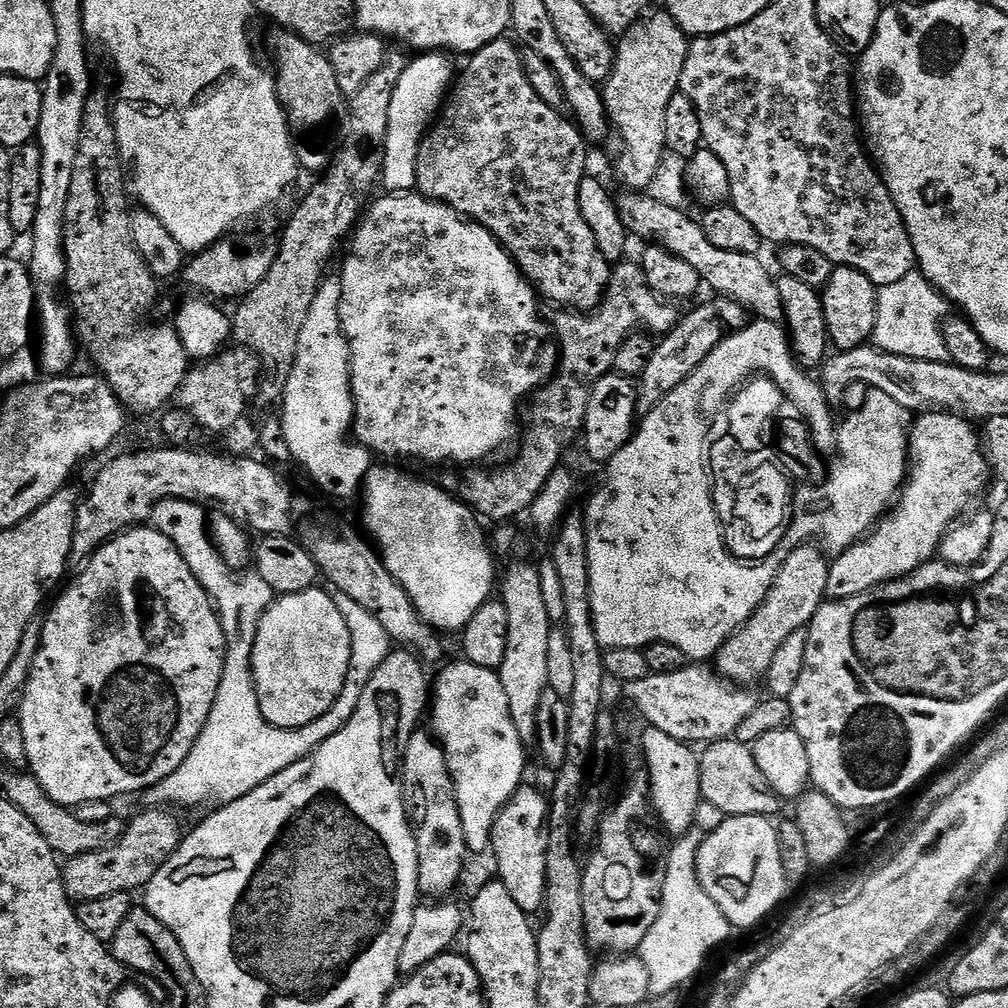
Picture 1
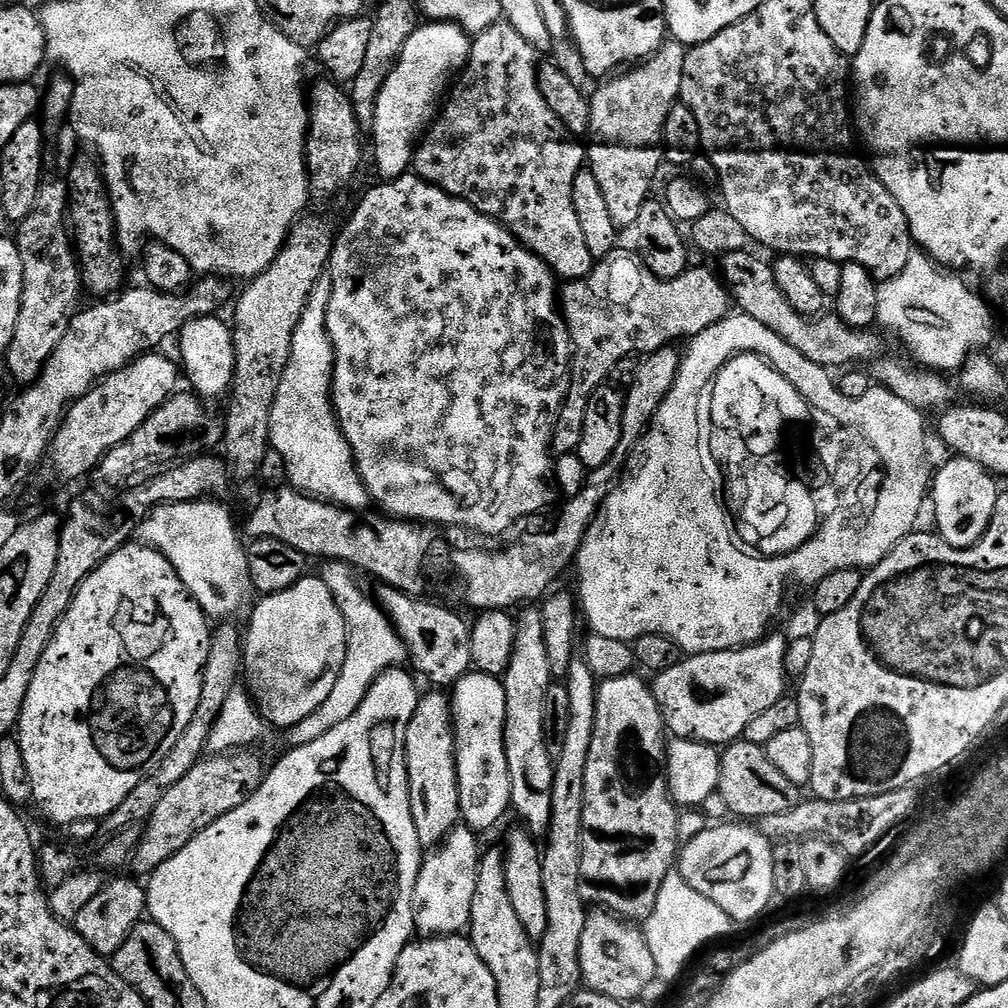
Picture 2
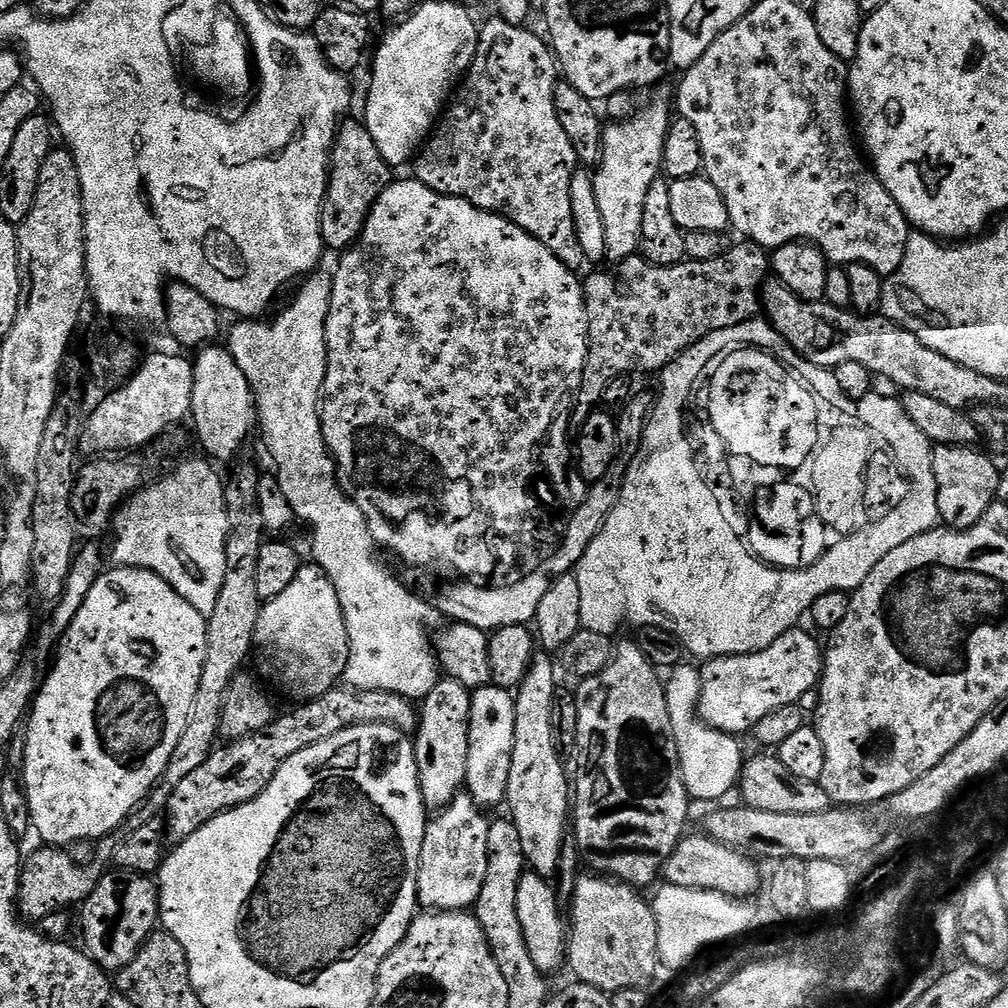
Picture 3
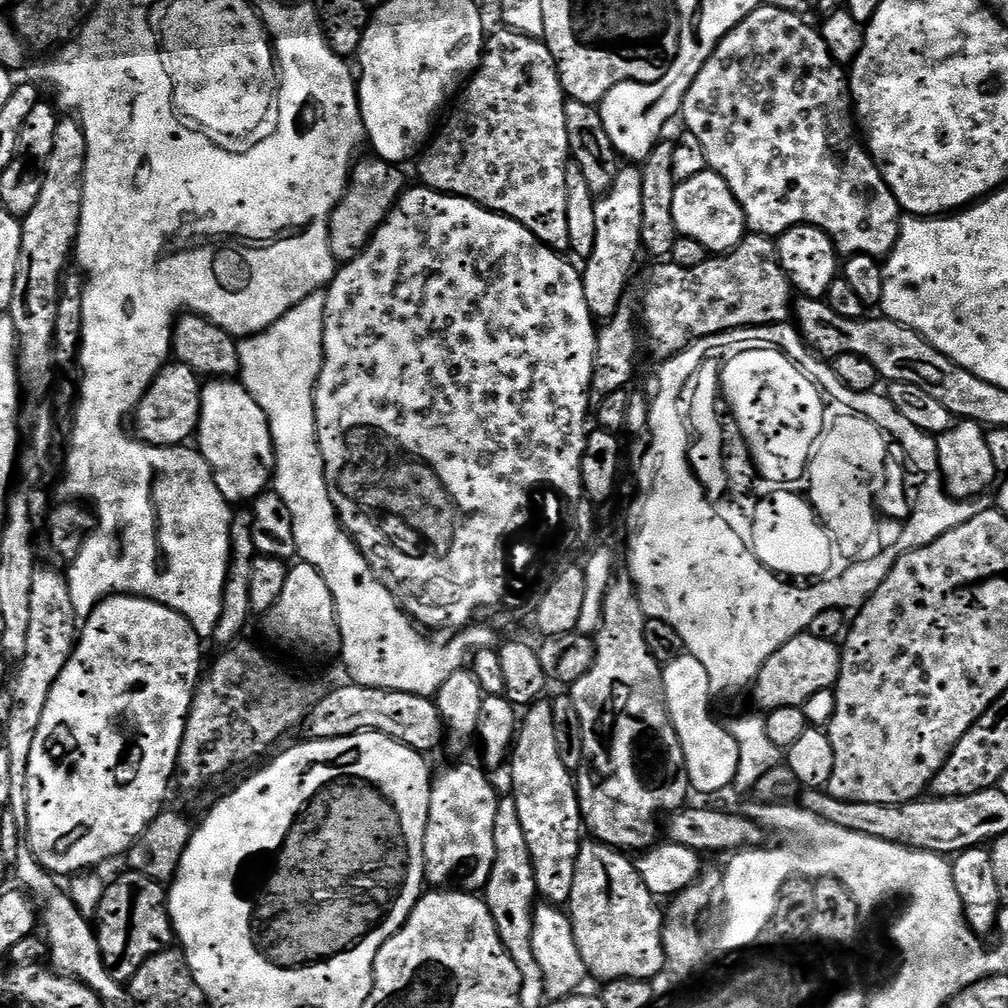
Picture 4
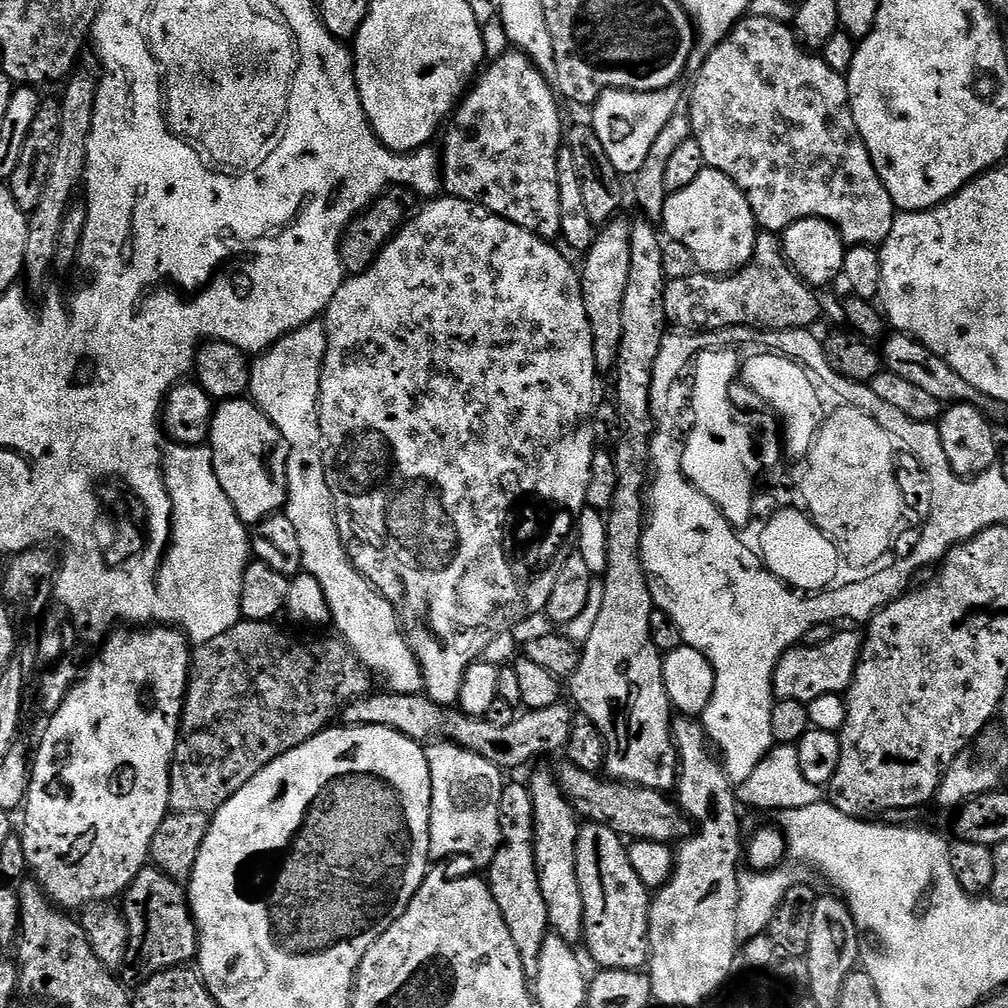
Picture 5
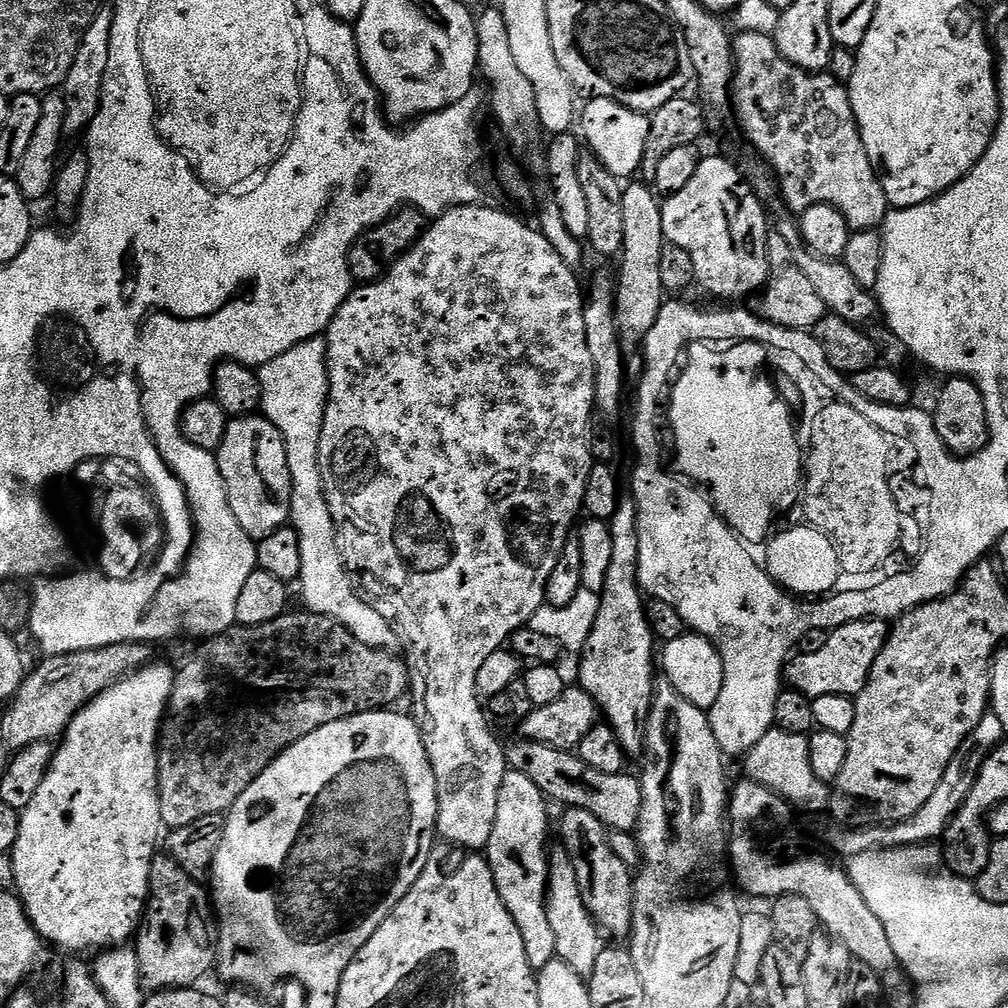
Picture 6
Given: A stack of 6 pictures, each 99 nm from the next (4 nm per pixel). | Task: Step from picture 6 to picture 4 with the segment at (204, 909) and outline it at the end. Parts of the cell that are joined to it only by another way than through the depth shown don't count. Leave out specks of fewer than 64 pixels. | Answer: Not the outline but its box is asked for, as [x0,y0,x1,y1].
[94,870,174,985]

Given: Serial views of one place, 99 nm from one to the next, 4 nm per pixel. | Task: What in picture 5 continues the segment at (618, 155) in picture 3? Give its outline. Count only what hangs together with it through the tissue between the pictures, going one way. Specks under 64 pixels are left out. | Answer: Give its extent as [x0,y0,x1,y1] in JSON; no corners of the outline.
[582,218,632,373]

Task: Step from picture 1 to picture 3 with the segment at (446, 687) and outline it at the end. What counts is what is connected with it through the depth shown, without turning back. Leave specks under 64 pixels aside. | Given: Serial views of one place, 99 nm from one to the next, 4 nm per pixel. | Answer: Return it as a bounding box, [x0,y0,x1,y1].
[464,686,516,810]

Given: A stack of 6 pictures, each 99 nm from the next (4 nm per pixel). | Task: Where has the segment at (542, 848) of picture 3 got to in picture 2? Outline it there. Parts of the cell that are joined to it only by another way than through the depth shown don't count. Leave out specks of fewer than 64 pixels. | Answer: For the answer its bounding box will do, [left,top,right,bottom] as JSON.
[502,606,554,838]

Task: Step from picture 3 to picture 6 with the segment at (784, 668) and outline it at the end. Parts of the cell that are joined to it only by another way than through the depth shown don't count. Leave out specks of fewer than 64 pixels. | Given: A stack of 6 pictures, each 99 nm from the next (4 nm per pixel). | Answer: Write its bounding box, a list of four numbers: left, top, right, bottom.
[786,620,890,700]

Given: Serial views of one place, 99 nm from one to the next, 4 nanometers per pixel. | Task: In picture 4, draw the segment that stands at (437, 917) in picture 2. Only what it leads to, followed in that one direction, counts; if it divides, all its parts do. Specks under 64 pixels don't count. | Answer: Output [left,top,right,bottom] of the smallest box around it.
[424,763,501,890]

